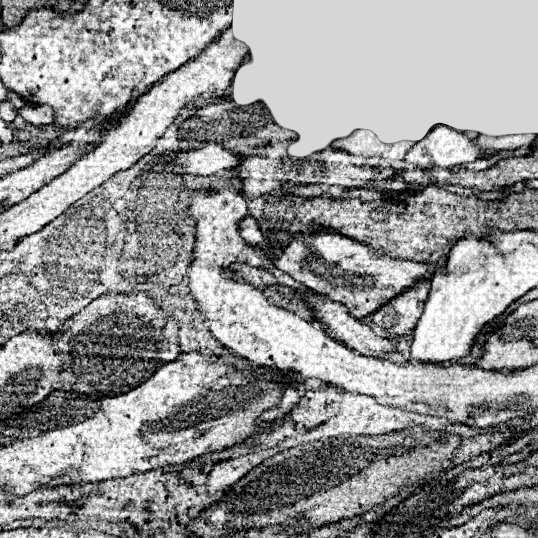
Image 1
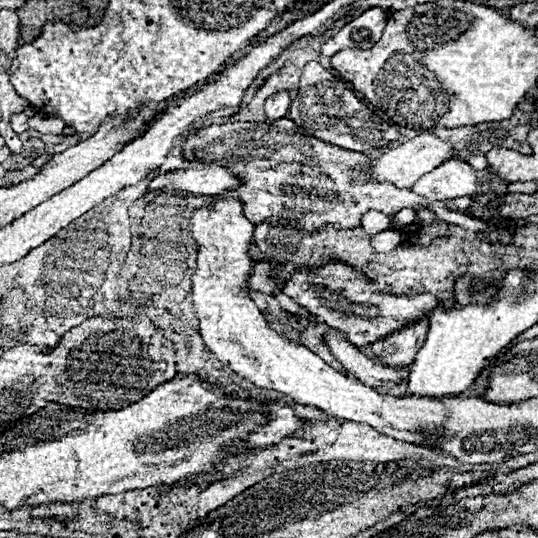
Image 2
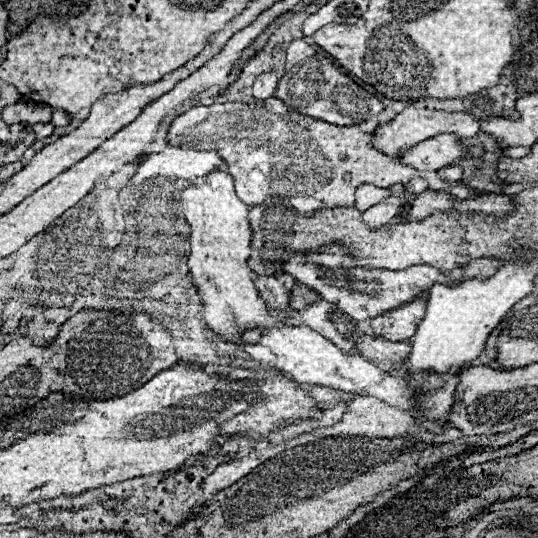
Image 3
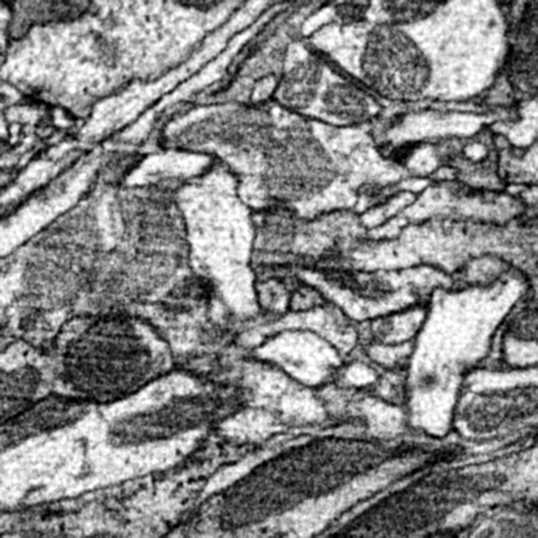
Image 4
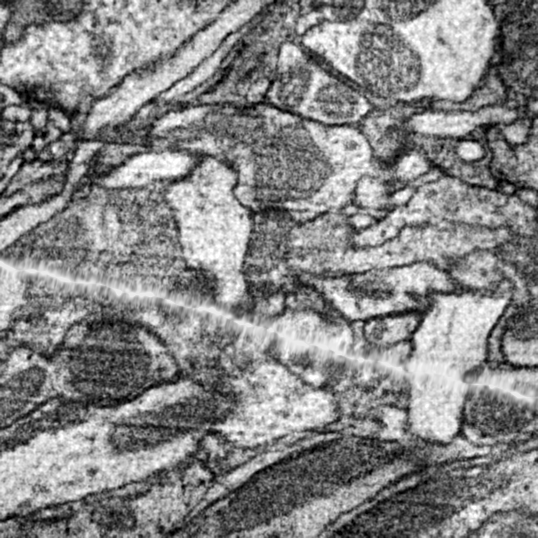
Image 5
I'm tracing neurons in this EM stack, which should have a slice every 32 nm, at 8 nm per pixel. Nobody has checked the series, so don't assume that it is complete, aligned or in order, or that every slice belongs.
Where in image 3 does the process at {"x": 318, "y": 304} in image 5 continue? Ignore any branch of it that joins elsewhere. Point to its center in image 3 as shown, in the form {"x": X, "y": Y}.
{"x": 302, "y": 297}

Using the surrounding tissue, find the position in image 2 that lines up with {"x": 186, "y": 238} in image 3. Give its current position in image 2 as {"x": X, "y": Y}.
{"x": 190, "y": 256}

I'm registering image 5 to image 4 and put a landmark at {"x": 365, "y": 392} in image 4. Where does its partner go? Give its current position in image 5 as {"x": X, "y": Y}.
{"x": 370, "y": 393}

